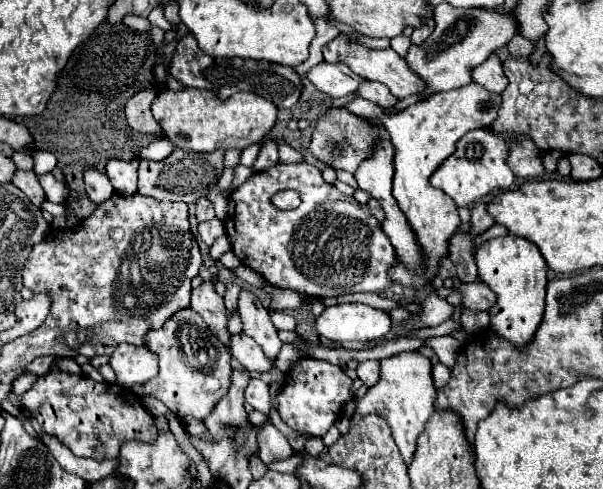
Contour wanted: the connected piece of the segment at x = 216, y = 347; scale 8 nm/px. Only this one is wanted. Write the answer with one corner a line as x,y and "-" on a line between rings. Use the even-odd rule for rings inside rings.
190,308
174,314
174,318
170,318
162,328
150,330
146,346
160,356
160,372
144,386
132,386
132,390
140,396
148,394
162,400
180,418
192,416
196,420
206,420
230,388
232,368
228,348
208,332
206,322
202,322
202,318
198,318

